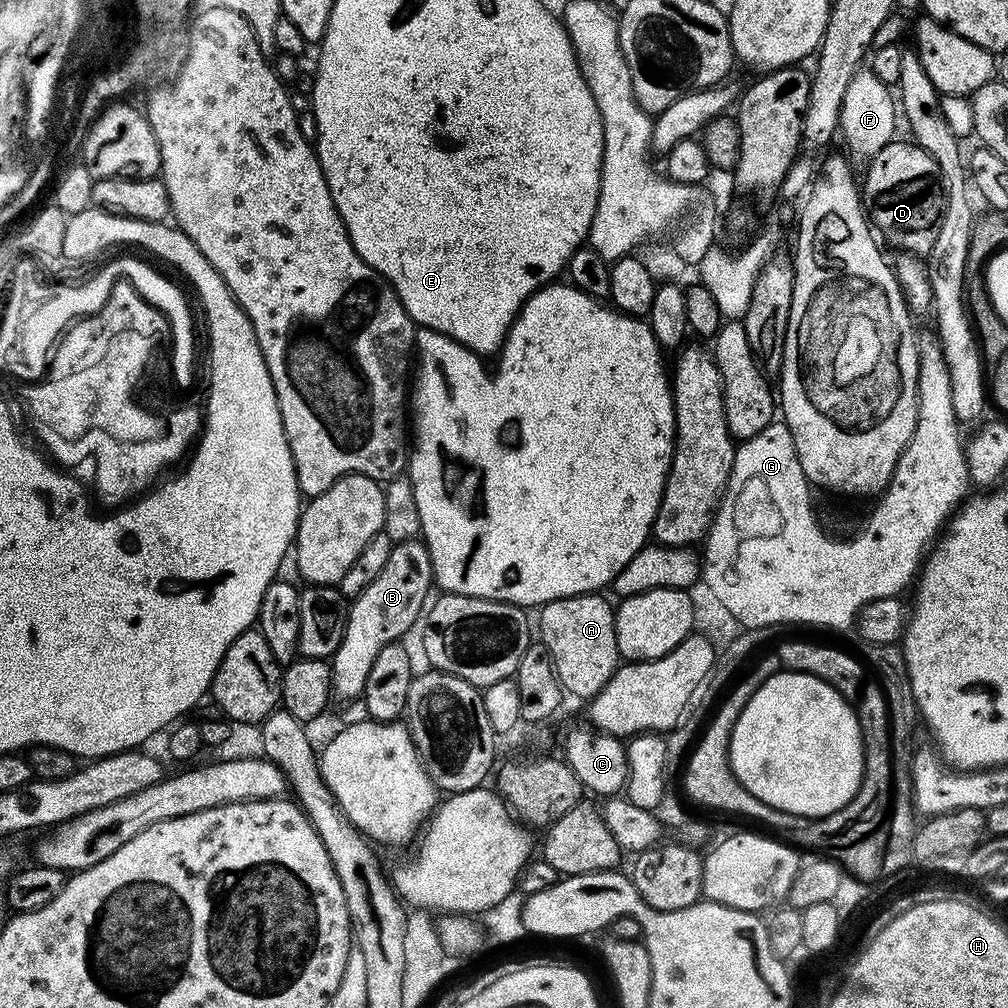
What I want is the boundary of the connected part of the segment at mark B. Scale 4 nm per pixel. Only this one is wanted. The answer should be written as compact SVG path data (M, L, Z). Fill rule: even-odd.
M423 539L393 543L382 574L347 605L342 642L330 657L332 691L337 697L352 700L363 693L370 666L374 666L374 658L378 658L382 646L397 643L403 632L411 630L412 623L421 619L433 592L432 559Z

